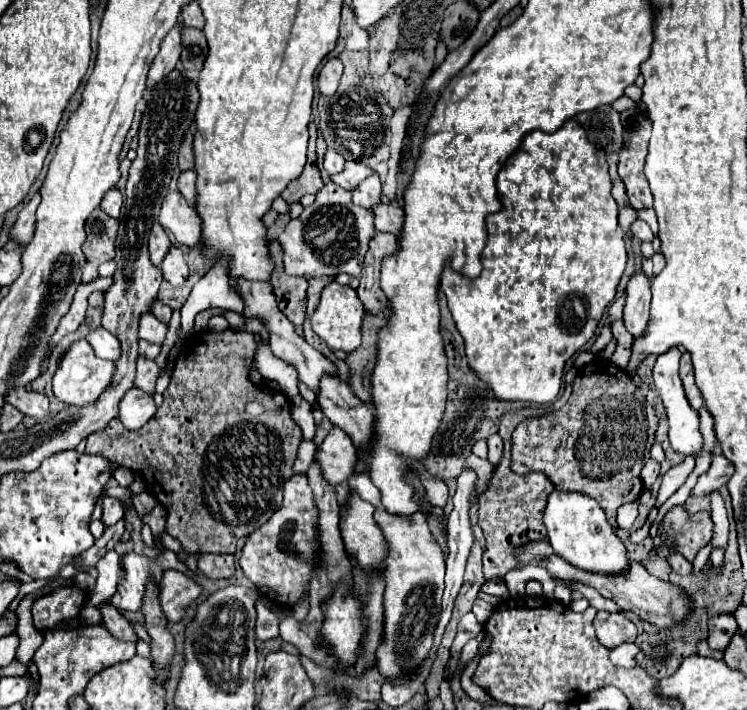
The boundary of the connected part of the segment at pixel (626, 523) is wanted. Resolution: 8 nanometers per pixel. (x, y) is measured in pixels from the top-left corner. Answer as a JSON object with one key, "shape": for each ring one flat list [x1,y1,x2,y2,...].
{"shape":[[638,501,626,503,618,509,618,529,630,529,638,515]]}

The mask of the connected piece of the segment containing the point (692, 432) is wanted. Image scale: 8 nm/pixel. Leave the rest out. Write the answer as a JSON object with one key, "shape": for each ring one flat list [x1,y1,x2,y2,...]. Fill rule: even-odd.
{"shape":[[676,347,658,355,658,359,654,363,654,383,656,383,656,389,660,393,660,399,664,403,666,417,668,417,668,423,670,423,668,437,670,437,672,449,682,457,694,457,696,459,702,451,702,445,704,445,704,439,702,439,702,433,700,433,700,415,698,415,698,411,694,411,690,407,690,403,684,395,684,387,682,387,682,381,680,381,680,375,678,375,678,363,680,363,680,351]]}

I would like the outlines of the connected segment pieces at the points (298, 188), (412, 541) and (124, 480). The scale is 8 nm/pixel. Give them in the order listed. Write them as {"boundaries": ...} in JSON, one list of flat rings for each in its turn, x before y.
{"boundaries":[[[310,135,308,163,306,163,302,175,298,179,294,179,294,183,288,185,286,191,282,191,282,199,288,203,294,203,294,201,300,201,300,197,306,193,316,193,318,187,322,187,322,179,320,179,320,171,316,165,316,135]],[[368,469,360,471,360,473,358,471,352,473,348,477,348,487,360,499,374,505,374,509,376,509,374,519,376,519,376,523,382,529,382,535,386,539,386,547,388,547,388,555,384,559,384,577,386,577,384,617,386,617,386,621,384,621,384,643,376,651,376,669,386,679,396,679,396,677,402,677,404,673,414,671,418,667,418,663,428,655,428,651,432,647,432,631,434,631,438,615,440,615,440,599,442,599,442,591,444,591,444,557,442,557,442,549,432,539,426,517,422,513,410,515,410,519,406,519,406,515,390,515,386,511,386,507,380,501,380,491,372,483]],[[118,467,114,471,114,479,122,487,128,487,134,481,134,472,130,469,124,469,124,467]]]}

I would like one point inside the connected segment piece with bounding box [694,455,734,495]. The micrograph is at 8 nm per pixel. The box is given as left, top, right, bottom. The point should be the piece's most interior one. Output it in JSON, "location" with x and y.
{"location":[721,469]}

